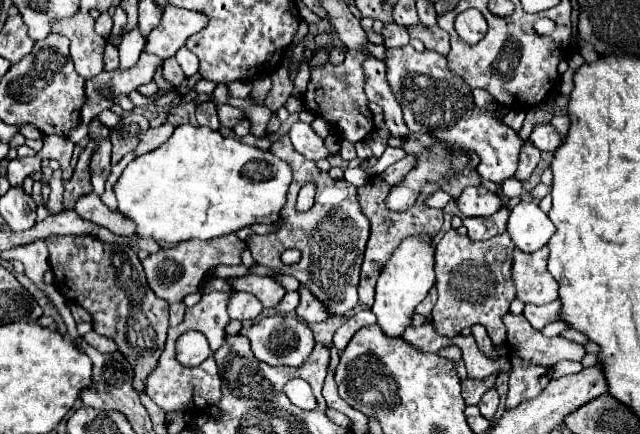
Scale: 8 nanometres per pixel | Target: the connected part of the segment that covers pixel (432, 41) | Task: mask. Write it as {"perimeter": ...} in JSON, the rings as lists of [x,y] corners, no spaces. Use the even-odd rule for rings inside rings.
{"perimeter":[[[411,26],[409,32],[411,32],[411,36],[423,40],[427,50],[435,50],[443,56],[449,52],[449,34],[445,30],[441,30],[439,26],[435,26],[431,30],[427,26]],[[417,30],[419,30],[419,34],[417,34]]]}

